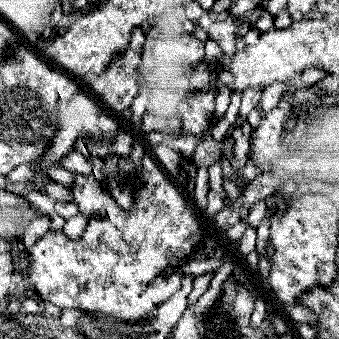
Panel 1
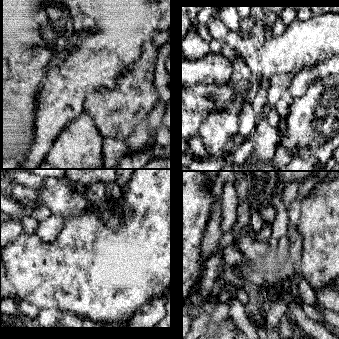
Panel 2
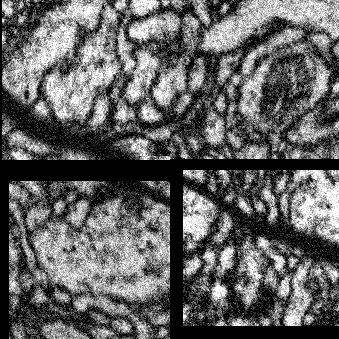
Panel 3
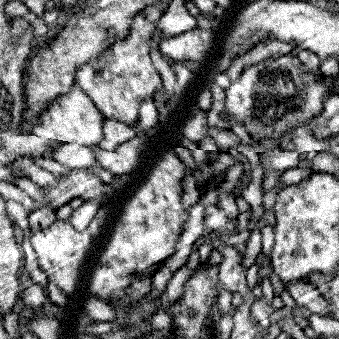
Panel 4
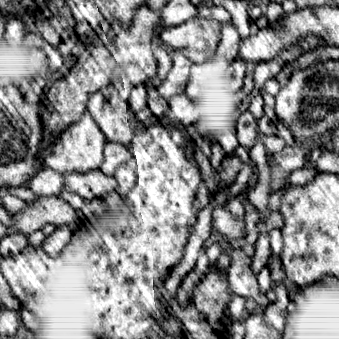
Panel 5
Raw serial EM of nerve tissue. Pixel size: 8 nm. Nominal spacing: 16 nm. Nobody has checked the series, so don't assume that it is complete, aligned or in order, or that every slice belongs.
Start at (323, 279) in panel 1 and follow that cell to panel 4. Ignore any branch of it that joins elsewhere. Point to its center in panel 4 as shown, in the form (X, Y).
(306, 241)

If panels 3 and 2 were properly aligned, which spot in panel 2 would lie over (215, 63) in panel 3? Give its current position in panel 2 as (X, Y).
(267, 80)

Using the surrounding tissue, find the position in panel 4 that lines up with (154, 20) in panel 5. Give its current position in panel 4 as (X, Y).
(151, 30)

